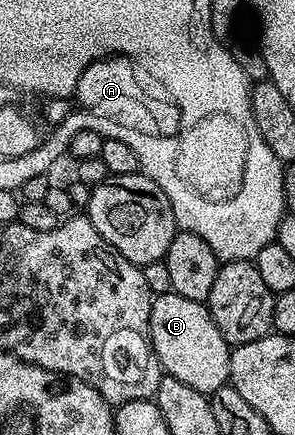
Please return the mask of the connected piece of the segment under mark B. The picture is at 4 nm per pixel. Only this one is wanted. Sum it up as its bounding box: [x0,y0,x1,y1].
[151,291,231,394]

